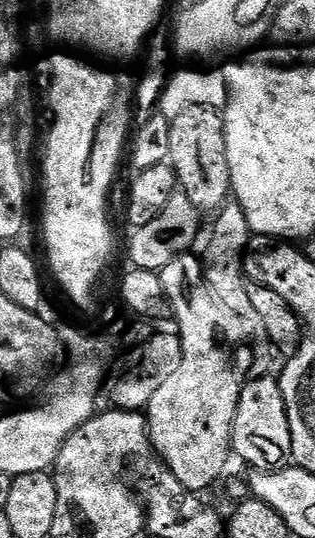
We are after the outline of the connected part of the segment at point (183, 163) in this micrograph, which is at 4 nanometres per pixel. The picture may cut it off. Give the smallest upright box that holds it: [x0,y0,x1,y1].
[169,108,231,213]

